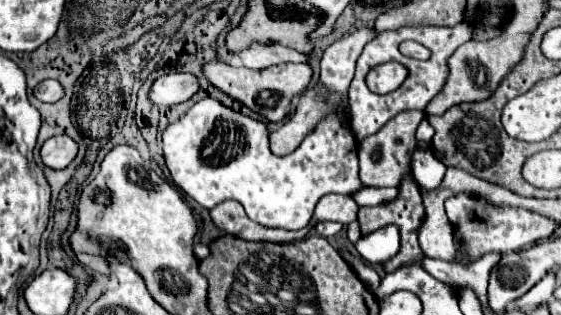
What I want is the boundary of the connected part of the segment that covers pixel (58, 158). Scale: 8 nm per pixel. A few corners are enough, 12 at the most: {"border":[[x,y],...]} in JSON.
{"border":[[55,135],[41,147],[51,169],[65,169],[79,145],[67,135]]}

